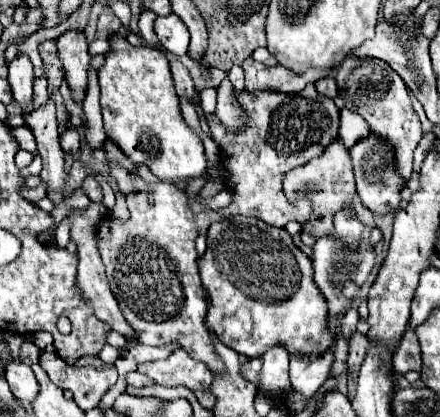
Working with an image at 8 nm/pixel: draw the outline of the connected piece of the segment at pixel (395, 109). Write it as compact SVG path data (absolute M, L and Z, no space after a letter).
M347 57L337 69L339 95L345 107L353 107L363 119L367 119L371 131L381 137L395 155L395 169L403 181L409 181L413 172L413 155L417 143L421 141L421 121L411 107L411 99L403 79L381 59L371 57Z

